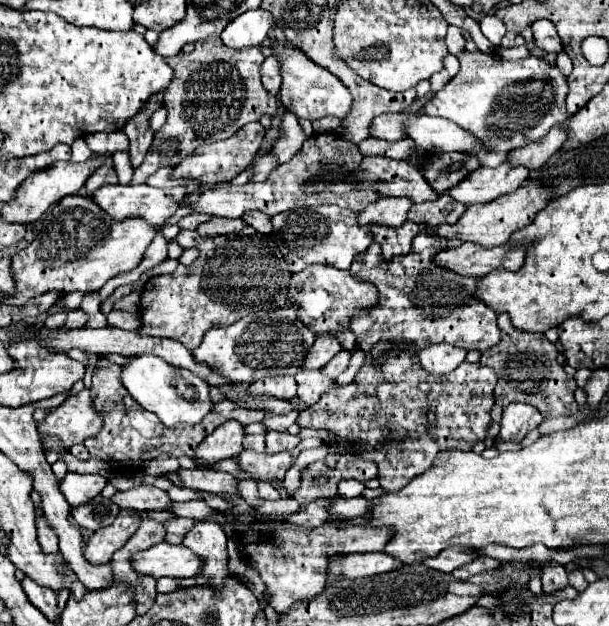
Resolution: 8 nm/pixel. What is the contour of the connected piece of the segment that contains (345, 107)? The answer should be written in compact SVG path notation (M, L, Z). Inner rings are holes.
M273 41L271 47L273 47L273 55L277 55L279 59L279 69L283 77L279 99L287 111L295 113L299 119L309 119L309 121L321 119L325 115L343 119L349 113L353 101L351 93L339 79L335 79L335 75L319 65L313 65L313 61L305 53L301 53L289 43Z

